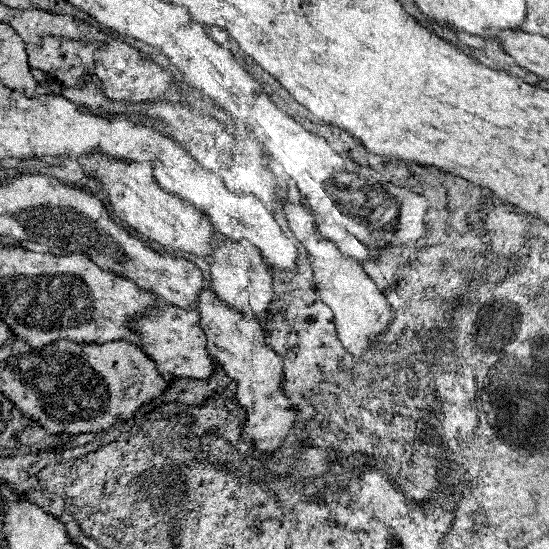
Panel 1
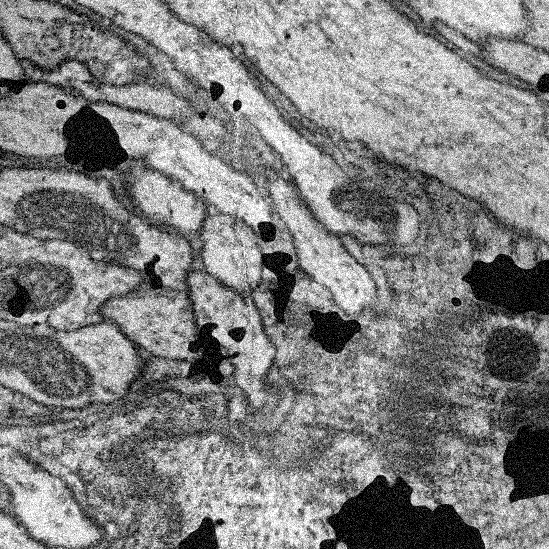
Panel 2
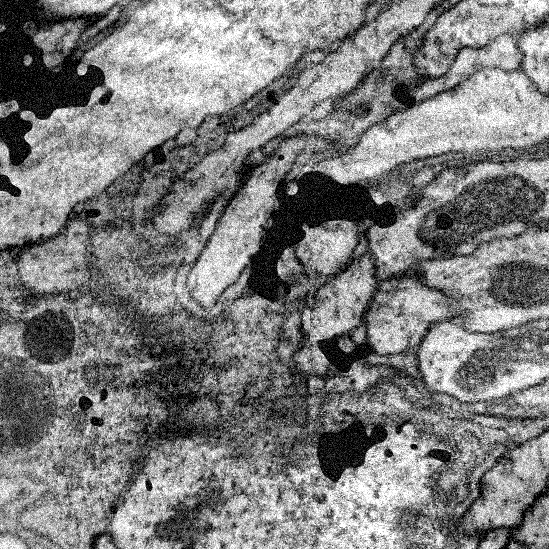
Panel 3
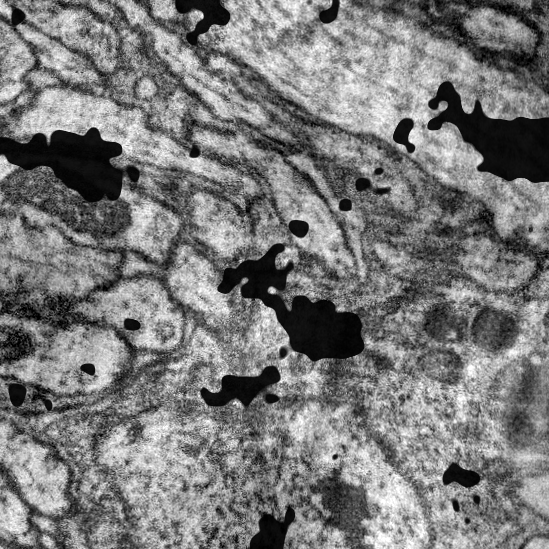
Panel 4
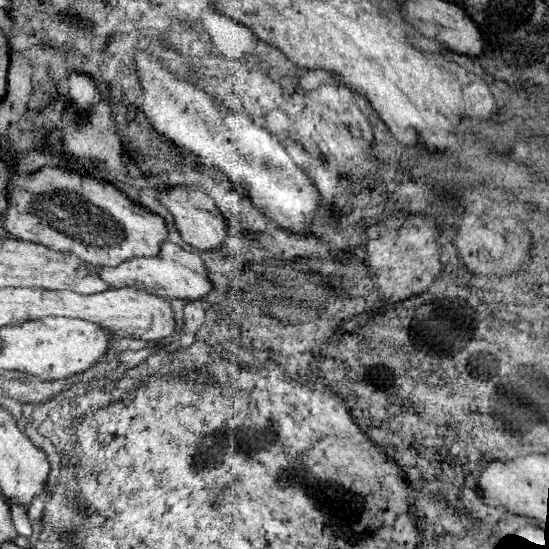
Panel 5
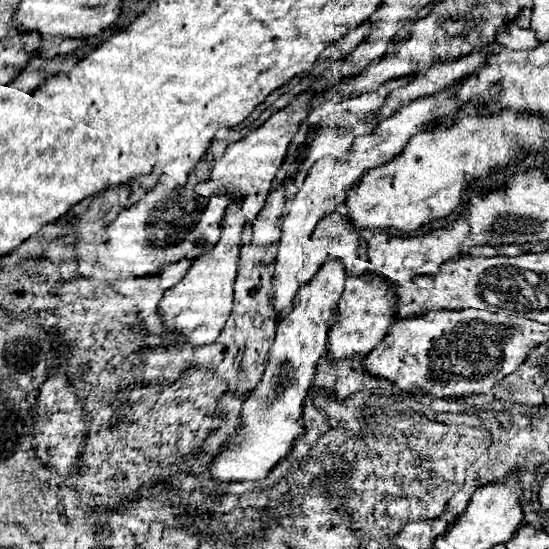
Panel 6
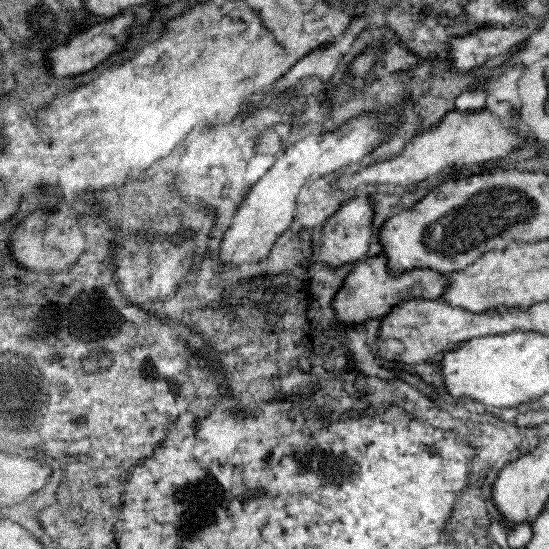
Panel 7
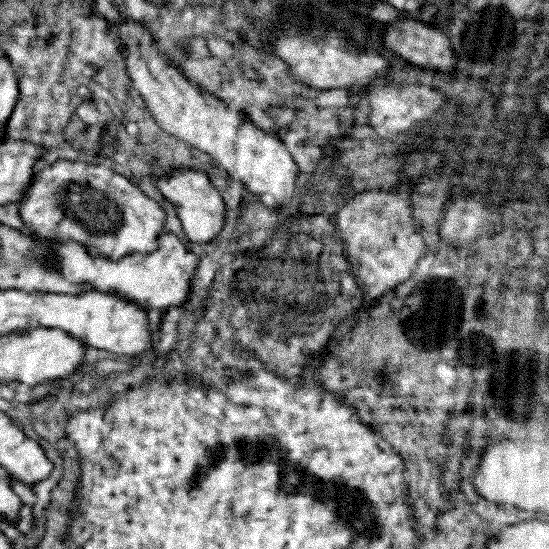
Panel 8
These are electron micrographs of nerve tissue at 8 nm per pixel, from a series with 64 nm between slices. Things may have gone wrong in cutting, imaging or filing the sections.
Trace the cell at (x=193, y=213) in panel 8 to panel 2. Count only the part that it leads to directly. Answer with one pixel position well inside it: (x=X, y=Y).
(x=231, y=252)

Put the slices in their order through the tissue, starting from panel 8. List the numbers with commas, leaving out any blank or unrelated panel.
8, 5, 7, 4, 3, 2, 1, 6

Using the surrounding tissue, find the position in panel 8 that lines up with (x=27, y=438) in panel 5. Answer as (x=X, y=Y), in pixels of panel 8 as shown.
(x=28, y=437)

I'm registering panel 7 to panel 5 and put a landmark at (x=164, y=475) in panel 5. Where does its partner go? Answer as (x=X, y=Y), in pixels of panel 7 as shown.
(x=382, y=490)

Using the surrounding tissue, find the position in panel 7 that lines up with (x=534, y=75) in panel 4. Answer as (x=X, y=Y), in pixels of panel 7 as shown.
(x=28, y=99)

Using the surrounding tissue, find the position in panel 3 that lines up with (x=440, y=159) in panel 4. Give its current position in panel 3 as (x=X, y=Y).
(x=119, y=152)

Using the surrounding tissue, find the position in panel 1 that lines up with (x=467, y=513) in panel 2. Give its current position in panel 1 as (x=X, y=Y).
(x=473, y=536)

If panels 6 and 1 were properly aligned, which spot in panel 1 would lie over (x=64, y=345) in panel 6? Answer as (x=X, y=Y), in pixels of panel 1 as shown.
(x=458, y=318)

